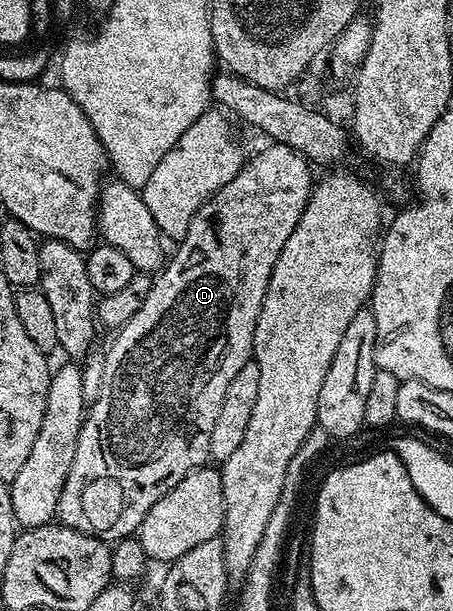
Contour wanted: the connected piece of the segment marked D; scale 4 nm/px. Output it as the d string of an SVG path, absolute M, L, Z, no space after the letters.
M280 142L267 144L267 147L265 147L260 154L255 154L252 158L250 155L250 157L244 161L241 172L237 172L237 176L233 176L233 180L229 180L229 184L225 184L225 188L221 188L217 191L217 193L199 209L197 216L193 216L193 224L189 224L189 232L185 232L182 242L174 247L175 255L173 255L172 258L170 255L169 261L164 265L161 273L152 281L151 287L149 288L149 296L145 296L145 304L141 304L141 309L132 316L129 320L129 324L119 327L117 333L112 337L116 338L112 340L111 347L105 350L105 372L101 380L101 396L97 396L97 404L93 404L86 411L83 427L77 440L77 452L73 452L73 468L69 468L69 476L65 480L61 500L59 501L57 518L62 525L85 532L89 536L99 538L108 544L114 544L118 542L120 538L130 538L138 531L141 520L145 520L145 512L149 512L149 508L153 508L153 504L157 504L157 500L161 500L161 496L165 496L165 492L169 492L169 488L177 488L177 484L181 484L181 480L185 480L185 476L189 476L189 472L193 472L198 466L204 465L204 463L211 458L209 440L213 433L213 424L217 424L217 412L221 412L221 404L225 404L225 392L229 392L229 384L232 383L233 376L237 376L237 372L241 372L241 368L245 368L245 364L252 361L253 336L257 328L257 316L261 312L261 304L265 300L265 292L267 291L267 285L271 279L273 268L277 264L277 256L281 256L281 248L285 248L285 240L289 240L289 236L293 236L293 228L297 228L297 220L301 220L301 212L305 212L305 204L311 195L313 177L311 178L310 169L312 170L312 167L309 165L307 159L304 158L302 154L297 153L293 148L289 148Z

